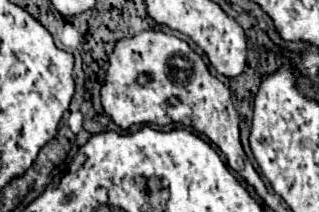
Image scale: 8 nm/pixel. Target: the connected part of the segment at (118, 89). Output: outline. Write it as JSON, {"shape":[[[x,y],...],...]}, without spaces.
{"shape":[[[148,29],[120,39],[110,53],[100,99],[106,115],[122,131],[142,123],[184,123],[204,133],[226,155],[234,171],[250,169],[250,161],[240,143],[240,115],[232,105],[230,89],[210,75],[202,57],[186,41],[174,35]]]}

